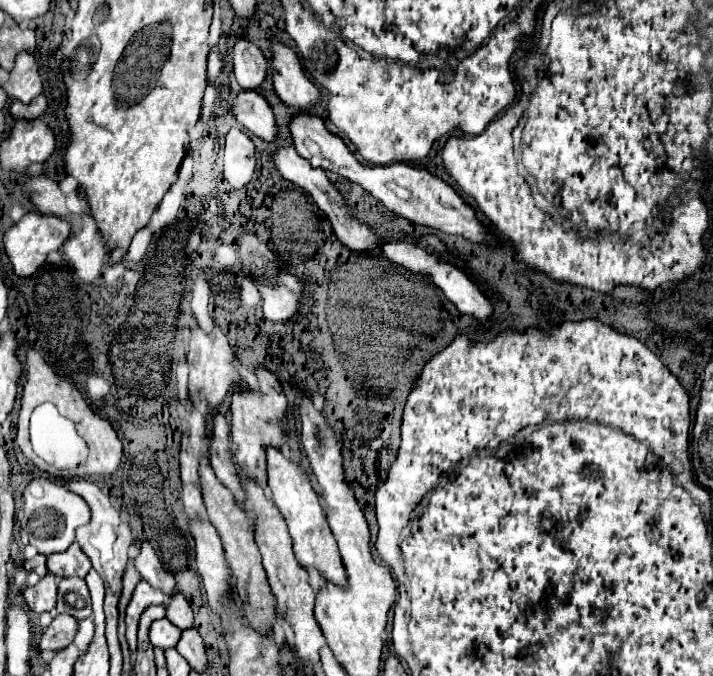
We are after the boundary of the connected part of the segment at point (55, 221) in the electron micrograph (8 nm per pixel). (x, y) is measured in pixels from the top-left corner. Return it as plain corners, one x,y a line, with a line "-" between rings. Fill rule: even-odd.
30,211
26,213
16,225
12,225
4,237
2,237
2,243
4,243
4,251
10,259
10,265
12,265
12,271
18,275
18,277
30,277
32,273
36,273
36,269
46,261
48,253
52,251
58,251
62,247
62,243
68,239
70,235
70,225
64,221
64,219
58,219
58,217
52,217
52,215
40,215
36,211

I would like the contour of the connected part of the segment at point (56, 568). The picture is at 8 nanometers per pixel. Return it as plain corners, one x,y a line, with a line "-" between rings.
72,543
68,547
68,551
62,553
52,553
46,559
46,567
50,573
54,573
56,577
86,577
86,573
90,571
90,559
82,553
82,549
78,547
78,543

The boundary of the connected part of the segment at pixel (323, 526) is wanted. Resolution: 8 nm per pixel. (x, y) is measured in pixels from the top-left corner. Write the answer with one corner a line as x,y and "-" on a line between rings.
266,447
266,465
268,465
268,487
272,493
272,501
280,509
280,513
288,525
288,533
292,537
296,559
304,567
306,565
316,567
324,579
328,579
336,585
342,585
346,581
344,579
346,575
344,575
344,567
340,563
336,539
328,527
320,497
312,489
306,473
302,471
302,467
298,463
284,457
280,453
280,449
276,449
276,447

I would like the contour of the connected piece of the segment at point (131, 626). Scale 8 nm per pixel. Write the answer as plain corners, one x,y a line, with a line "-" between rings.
140,581
140,585
136,587
132,601
126,609
126,639
130,645
130,653
136,651
136,631
138,631
138,619
142,615
144,609
148,609
150,605
164,605
168,601
168,597
162,591
156,591
150,583

